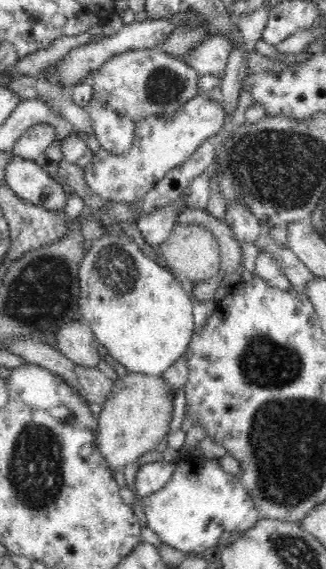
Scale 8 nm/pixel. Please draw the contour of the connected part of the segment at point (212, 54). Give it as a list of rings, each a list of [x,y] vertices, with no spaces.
[[[213,31],[212,36],[201,40],[181,60],[194,67],[201,75],[211,74],[222,79],[233,48],[231,43],[230,38]]]

